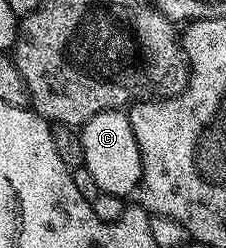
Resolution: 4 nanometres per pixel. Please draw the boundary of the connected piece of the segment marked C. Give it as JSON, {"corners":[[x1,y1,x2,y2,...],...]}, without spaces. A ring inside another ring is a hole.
{"corners":[[124,110,95,113,95,117,81,124,79,134,83,141,84,167,101,193,129,197,140,188,143,161,139,157,139,141,135,141,131,121]]}

